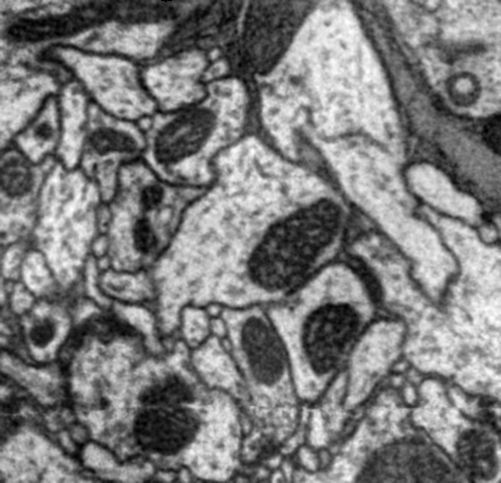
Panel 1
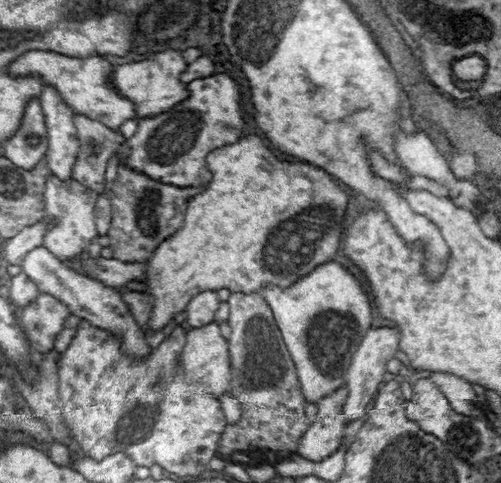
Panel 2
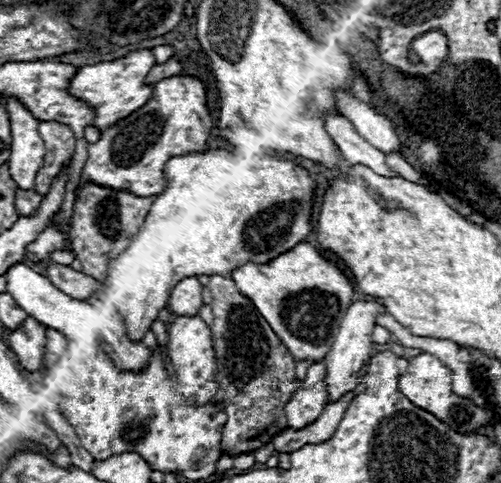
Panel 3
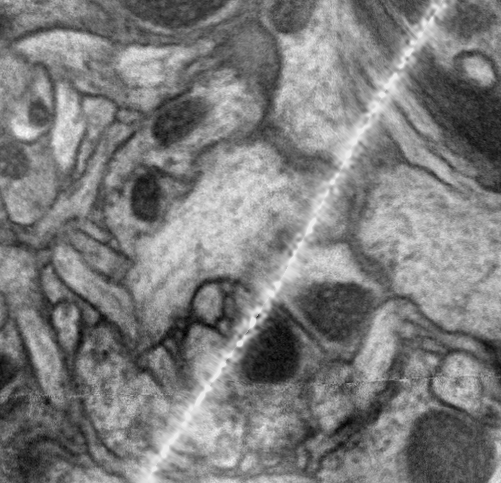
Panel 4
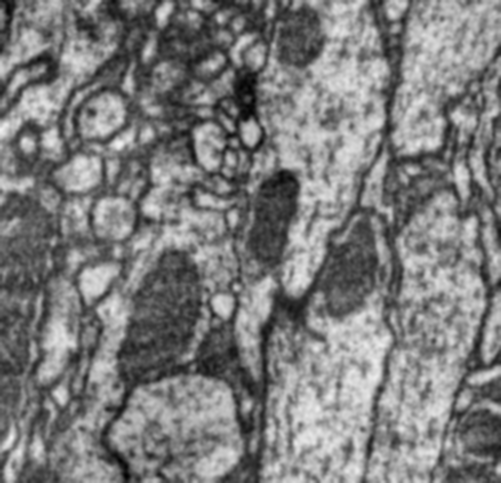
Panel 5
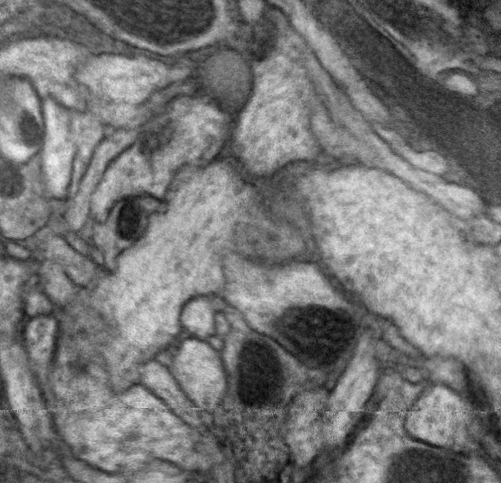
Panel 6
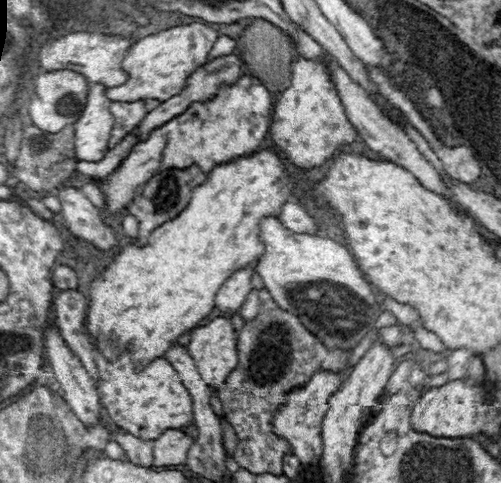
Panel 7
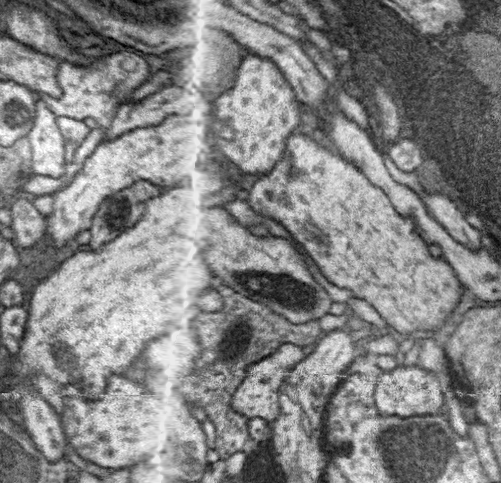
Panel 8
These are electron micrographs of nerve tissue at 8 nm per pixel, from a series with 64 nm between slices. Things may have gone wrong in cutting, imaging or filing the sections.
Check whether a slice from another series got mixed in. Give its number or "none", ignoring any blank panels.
5

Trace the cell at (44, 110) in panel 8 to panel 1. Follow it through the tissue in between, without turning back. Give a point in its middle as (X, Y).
(73, 101)

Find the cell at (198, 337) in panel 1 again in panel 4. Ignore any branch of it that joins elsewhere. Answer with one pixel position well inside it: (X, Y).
(209, 304)

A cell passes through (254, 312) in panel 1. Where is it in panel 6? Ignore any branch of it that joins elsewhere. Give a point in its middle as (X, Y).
(263, 377)

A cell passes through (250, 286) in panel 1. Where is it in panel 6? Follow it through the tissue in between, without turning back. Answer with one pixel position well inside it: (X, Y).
(178, 255)

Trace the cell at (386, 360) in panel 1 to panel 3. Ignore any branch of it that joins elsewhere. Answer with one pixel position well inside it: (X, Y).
(348, 355)

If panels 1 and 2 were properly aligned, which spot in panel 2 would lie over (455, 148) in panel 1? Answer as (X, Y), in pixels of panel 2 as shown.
(460, 129)

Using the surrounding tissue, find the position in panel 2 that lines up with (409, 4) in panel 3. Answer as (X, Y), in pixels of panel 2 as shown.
(452, 24)

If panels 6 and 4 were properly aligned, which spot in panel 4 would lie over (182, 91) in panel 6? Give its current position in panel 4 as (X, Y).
(200, 72)

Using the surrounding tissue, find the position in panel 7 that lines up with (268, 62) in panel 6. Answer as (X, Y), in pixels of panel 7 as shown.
(302, 47)

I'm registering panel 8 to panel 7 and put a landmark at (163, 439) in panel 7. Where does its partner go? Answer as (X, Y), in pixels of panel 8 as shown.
(137, 464)

